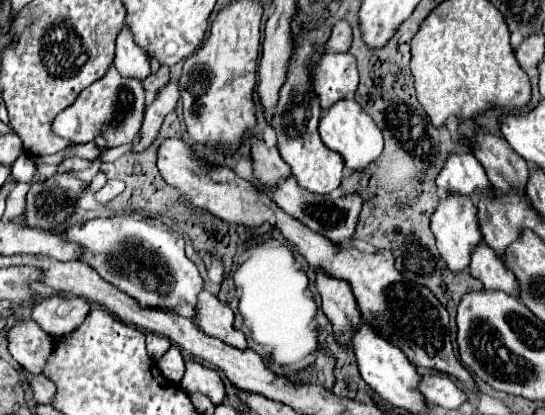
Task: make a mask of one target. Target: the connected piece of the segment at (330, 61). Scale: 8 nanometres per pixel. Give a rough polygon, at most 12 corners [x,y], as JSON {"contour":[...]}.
{"contour":[[323,53],[313,85],[323,109],[359,85],[351,53]]}

